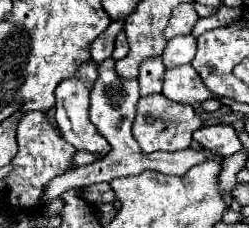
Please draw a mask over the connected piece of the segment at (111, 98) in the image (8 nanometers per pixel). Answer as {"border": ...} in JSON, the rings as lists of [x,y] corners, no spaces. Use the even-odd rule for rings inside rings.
{"border":[[[106,58],[102,64],[98,64],[98,80],[94,82],[94,88],[90,90],[88,114],[90,114],[90,122],[110,142],[112,150],[100,162],[80,166],[76,170],[68,170],[66,174],[54,178],[50,182],[50,186],[46,188],[46,198],[58,198],[68,188],[84,188],[84,186],[90,186],[96,182],[110,182],[118,176],[142,174],[144,170],[156,170],[162,174],[184,176],[194,164],[200,164],[200,162],[216,156],[210,150],[194,150],[194,148],[186,148],[186,150],[178,150],[178,152],[154,152],[148,156],[142,154],[140,146],[132,138],[132,122],[136,118],[136,104],[140,98],[138,92],[140,92],[138,80],[136,78],[122,78],[116,72],[116,60],[114,58]]]}

